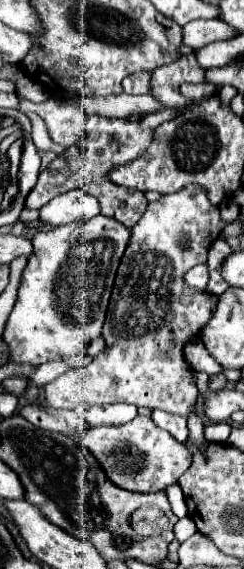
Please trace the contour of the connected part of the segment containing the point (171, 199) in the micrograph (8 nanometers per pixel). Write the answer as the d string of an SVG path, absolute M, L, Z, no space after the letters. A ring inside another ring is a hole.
M185 187L183 191L177 191L177 193L169 193L169 195L163 195L159 201L153 201L147 205L147 211L143 215L143 219L131 229L131 241L127 245L127 253L123 255L121 259L121 265L119 265L119 271L117 271L117 279L115 279L115 287L113 287L113 293L111 293L111 301L109 301L109 309L107 309L107 319L105 319L105 325L103 325L103 333L101 337L105 339L105 349L83 369L75 369L75 367L69 367L63 375L59 375L57 379L53 379L51 383L45 385L45 399L51 407L57 407L57 409L71 409L79 403L83 405L105 405L105 403L133 403L137 407L147 407L147 409L163 409L163 411L169 411L169 413L179 413L179 415L187 415L189 409L193 407L193 403L197 401L197 387L191 379L191 369L189 365L185 363L183 359L183 345L185 341L193 339L201 327L209 321L209 317L213 315L215 311L215 303L217 303L217 297L215 295L209 295L205 291L199 291L199 289L191 289L183 283L183 275L197 263L205 263L207 261L207 251L209 251L209 245L219 237L219 233L223 231L225 227L225 221L221 221L219 217L219 207L215 207L209 199L207 199L207 191L203 191L203 187ZM181 239L187 239L187 249L181 247Z

